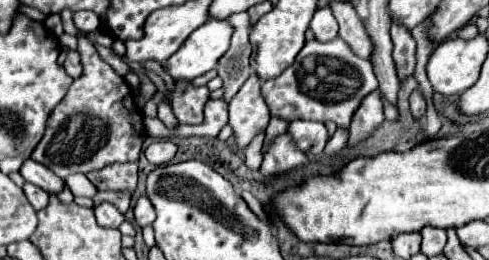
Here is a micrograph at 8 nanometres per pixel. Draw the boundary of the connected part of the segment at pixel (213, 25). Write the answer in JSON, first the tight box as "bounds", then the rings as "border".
{"bounds":[163,20,233,82],"border":[[[207,20],[199,30],[195,30],[195,34],[191,34],[191,38],[187,38],[187,42],[163,64],[163,68],[167,70],[167,74],[179,82],[179,80],[193,80],[205,72],[209,72],[211,68],[217,66],[217,60],[227,52],[229,48],[229,38],[233,34],[233,28],[229,22],[225,20]]]}

